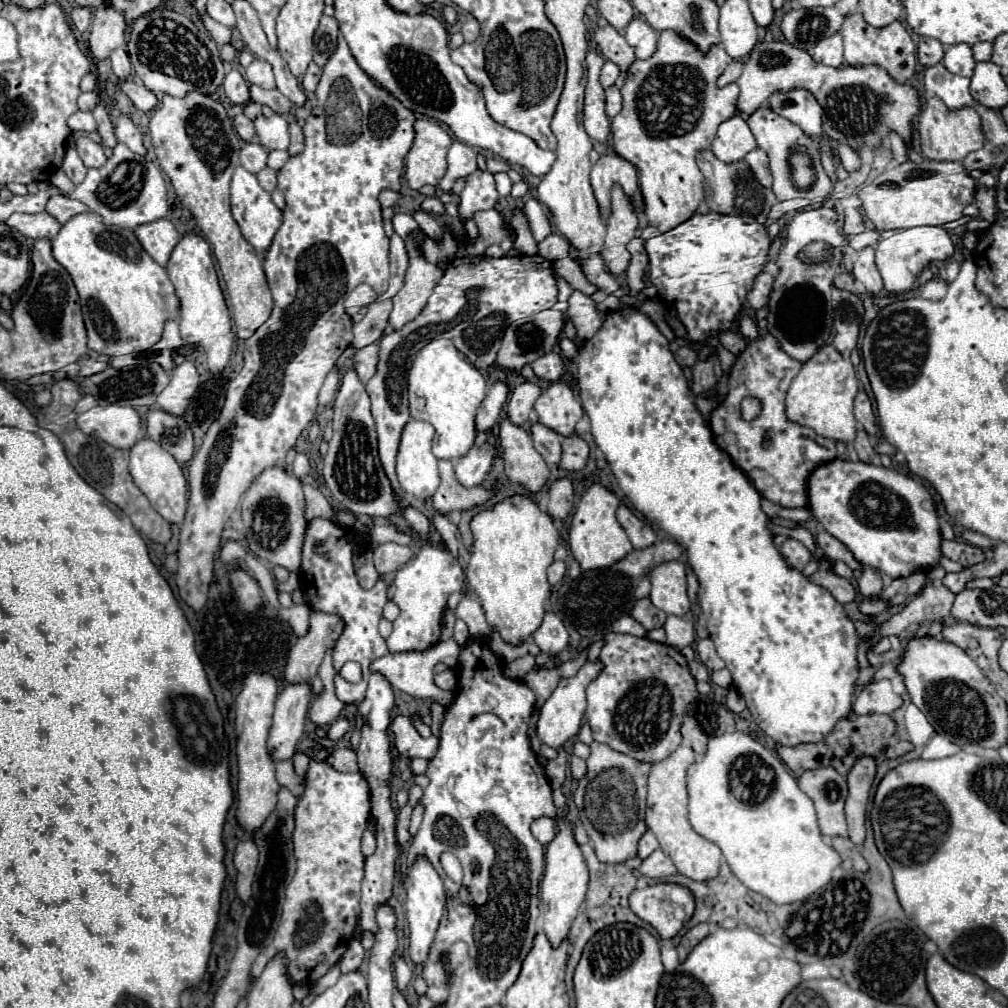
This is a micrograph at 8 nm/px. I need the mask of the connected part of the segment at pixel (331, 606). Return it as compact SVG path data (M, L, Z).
M312 519L308 523L308 533L306 533L304 551L302 551L302 567L300 567L300 585L302 585L302 591L310 595L310 607L324 613L340 613L340 617L344 617L344 623L346 623L344 633L334 645L334 669L340 671L346 661L356 661L362 667L360 683L348 683L340 675L334 677L336 697L344 703L360 703L364 699L364 691L370 677L368 673L370 661L388 653L384 639L378 633L378 621L388 601L388 593L386 593L388 587L384 581L378 581L370 591L364 591L358 585L354 567L352 567L352 549L358 543L362 543L362 539L354 531L340 529L338 525L332 525L332 521Z

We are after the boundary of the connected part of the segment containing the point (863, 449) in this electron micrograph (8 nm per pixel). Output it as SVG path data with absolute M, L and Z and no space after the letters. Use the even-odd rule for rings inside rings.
M858 429L856 441L854 441L854 449L856 449L860 461L864 461L864 463L872 463L876 451L874 451L874 447L870 445L870 441L868 441L868 433L864 433L864 429Z

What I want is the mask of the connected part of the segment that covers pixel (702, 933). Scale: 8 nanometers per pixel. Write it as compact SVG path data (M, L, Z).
M700 923L700 925L696 925L696 927L692 927L692 929L688 929L684 935L682 935L682 939L680 939L680 945L678 945L678 955L680 955L680 963L688 957L688 953L708 935L708 931L710 931L710 927L708 927L708 923Z

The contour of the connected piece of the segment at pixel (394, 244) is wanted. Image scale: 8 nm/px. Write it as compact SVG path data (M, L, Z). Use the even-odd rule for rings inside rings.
M394 233L390 237L390 289L386 293L382 293L380 299L384 299L384 297L390 299L392 295L396 295L402 289L406 269L408 269L406 241Z

